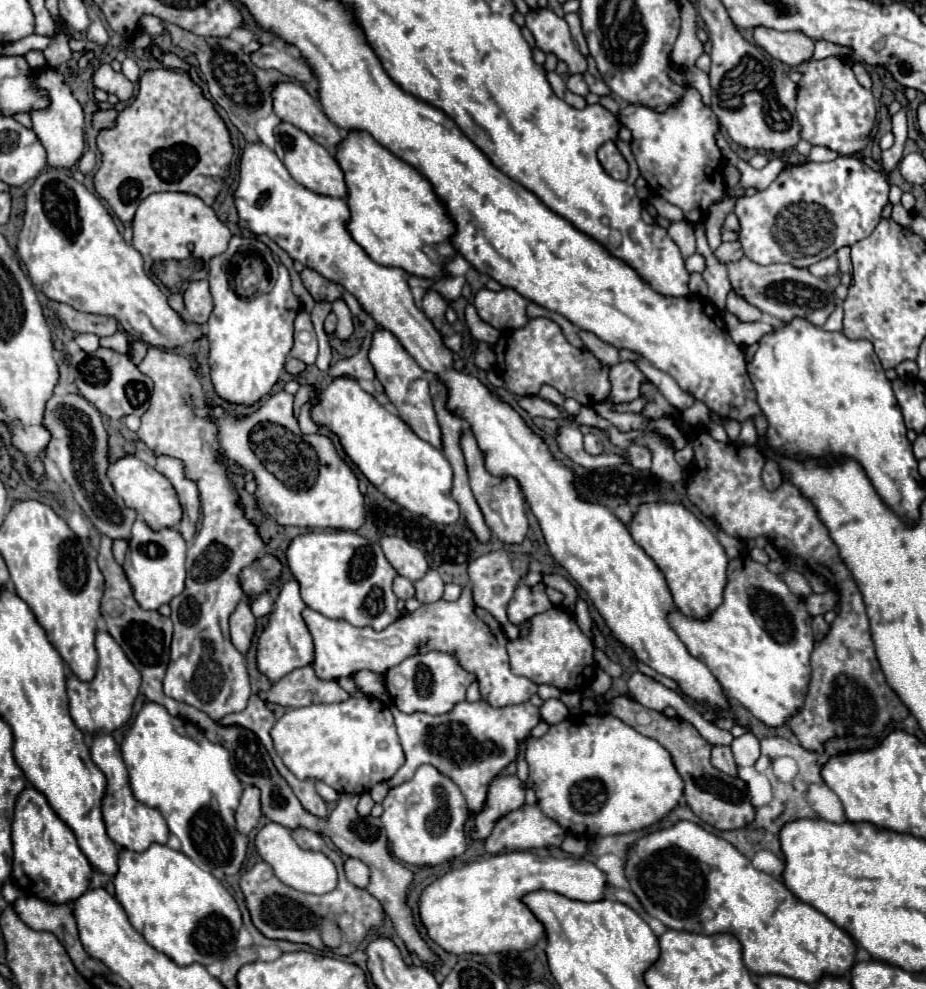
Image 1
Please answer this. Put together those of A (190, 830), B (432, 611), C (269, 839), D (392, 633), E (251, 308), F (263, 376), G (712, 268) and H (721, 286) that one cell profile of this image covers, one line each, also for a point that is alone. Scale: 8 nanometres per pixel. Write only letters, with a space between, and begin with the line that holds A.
A
B D
C
E F
G H

